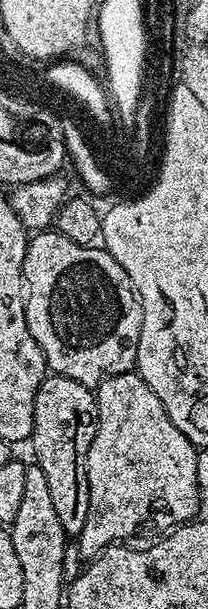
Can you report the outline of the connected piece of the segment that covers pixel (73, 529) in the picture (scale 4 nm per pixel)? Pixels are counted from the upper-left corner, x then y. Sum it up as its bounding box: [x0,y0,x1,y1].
[30,374,96,537]

